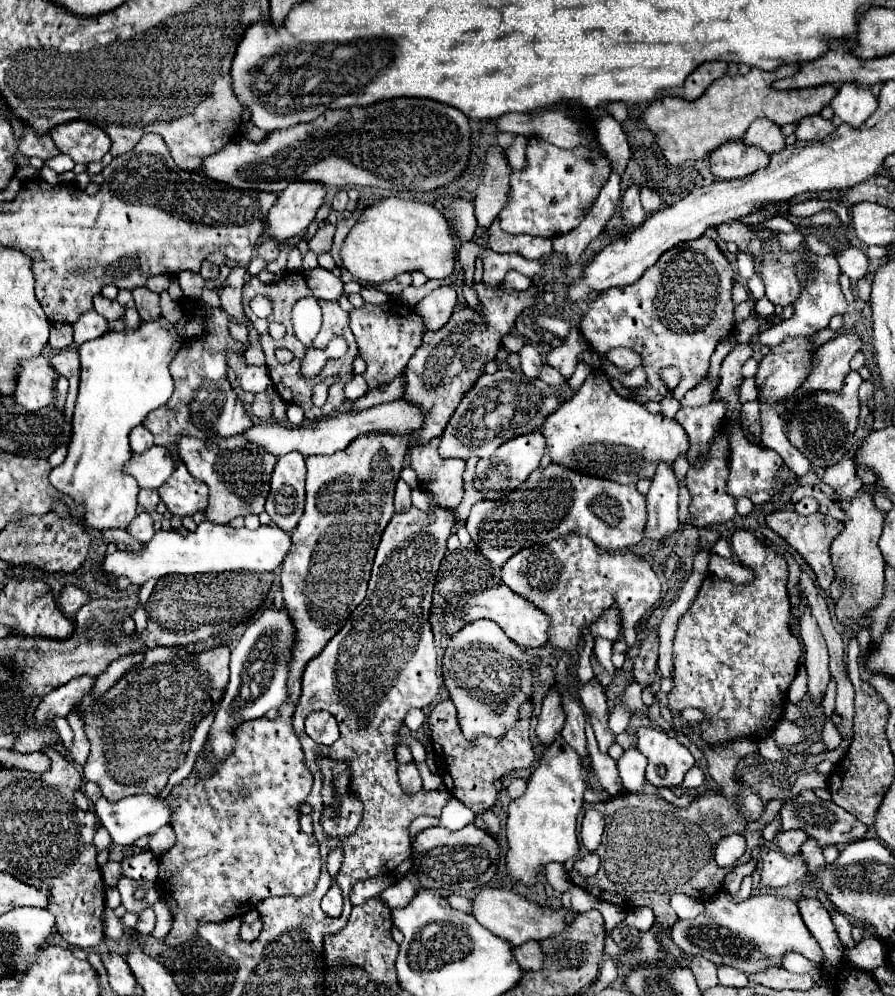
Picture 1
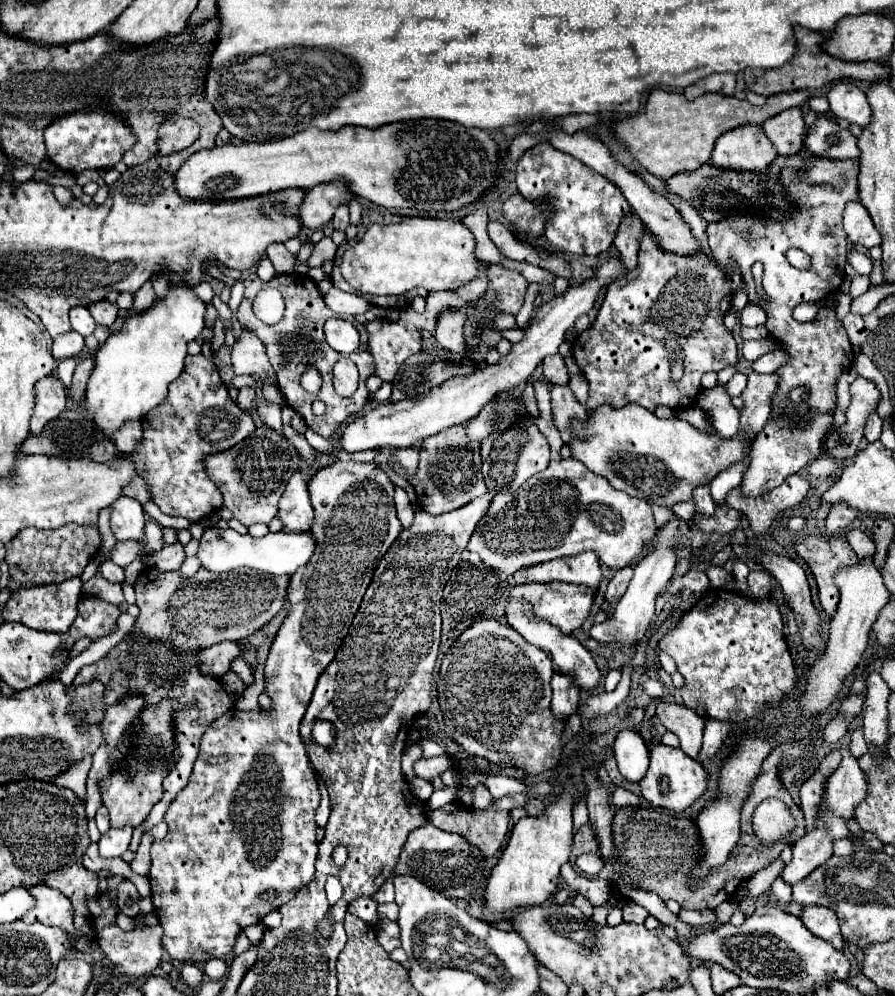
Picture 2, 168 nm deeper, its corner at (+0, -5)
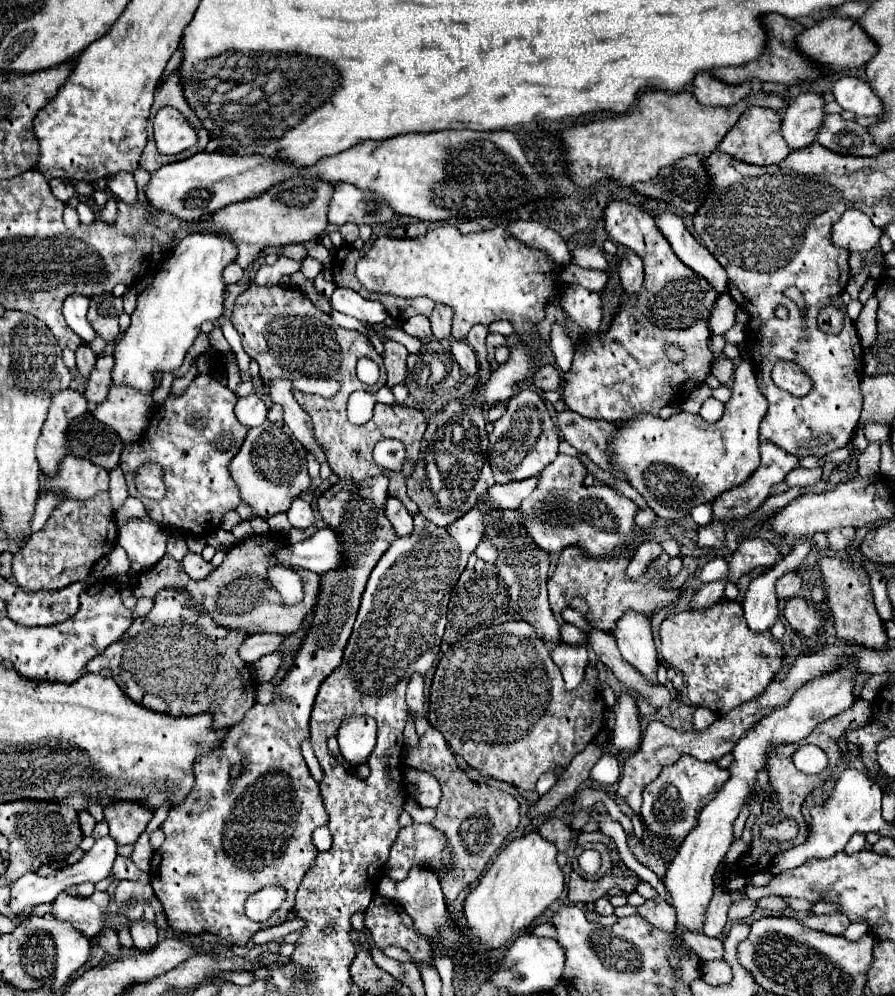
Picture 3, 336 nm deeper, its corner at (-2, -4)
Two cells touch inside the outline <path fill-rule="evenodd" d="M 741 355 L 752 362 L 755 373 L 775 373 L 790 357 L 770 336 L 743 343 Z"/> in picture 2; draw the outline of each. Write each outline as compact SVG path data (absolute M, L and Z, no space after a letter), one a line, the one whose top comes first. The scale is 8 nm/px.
M770 336L754 341L748 340L745 341L743 345L744 347L742 347L741 355L743 355L747 361L751 362L754 362L758 359L758 357L762 357L762 355L775 351L779 348L777 342L775 342L775 340L773 340Z
M780 347L775 351L771 351L770 353L766 353L762 355L762 357L758 357L758 359L752 362L752 368L755 373L762 374L770 374L775 373L781 365L784 365L786 361L788 361L788 357L790 357L784 349Z

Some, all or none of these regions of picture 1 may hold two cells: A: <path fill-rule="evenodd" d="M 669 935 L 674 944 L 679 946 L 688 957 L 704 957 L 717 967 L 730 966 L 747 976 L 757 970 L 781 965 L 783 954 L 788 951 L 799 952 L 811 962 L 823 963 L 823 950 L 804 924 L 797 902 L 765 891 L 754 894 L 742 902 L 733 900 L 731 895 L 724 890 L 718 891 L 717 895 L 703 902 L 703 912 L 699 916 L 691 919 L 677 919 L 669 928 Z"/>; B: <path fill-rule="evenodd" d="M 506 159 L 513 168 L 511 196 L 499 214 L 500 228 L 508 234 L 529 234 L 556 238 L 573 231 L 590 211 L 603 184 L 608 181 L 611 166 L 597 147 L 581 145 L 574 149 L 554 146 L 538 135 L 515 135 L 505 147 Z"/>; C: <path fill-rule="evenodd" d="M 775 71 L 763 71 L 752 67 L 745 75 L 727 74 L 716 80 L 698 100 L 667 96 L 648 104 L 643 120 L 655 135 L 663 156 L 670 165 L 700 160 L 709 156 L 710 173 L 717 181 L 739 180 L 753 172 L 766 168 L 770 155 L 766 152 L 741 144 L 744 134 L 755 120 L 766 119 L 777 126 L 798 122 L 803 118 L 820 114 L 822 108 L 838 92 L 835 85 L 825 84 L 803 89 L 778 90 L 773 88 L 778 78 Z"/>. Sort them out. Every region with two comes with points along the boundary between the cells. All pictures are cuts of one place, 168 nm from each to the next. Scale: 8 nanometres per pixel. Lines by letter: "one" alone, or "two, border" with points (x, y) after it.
A: one
B: two, border (529, 137), (524, 151), (522, 167), (514, 170)
C: two, border (740, 141), (726, 141), (718, 145), (709, 155)

